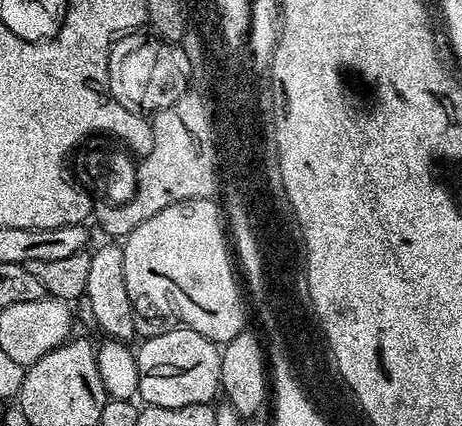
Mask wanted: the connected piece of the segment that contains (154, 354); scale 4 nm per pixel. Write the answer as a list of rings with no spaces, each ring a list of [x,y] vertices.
[[[167,328],[162,331],[161,334],[152,334],[145,339],[146,342],[142,347],[136,350],[136,357],[138,363],[138,393],[137,397],[141,399],[147,406],[159,406],[160,408],[184,408],[185,406],[191,406],[192,404],[210,404],[215,401],[214,397],[219,397],[220,387],[222,385],[222,377],[220,376],[220,364],[222,363],[222,352],[219,343],[214,342],[211,338],[205,338],[200,336],[200,332],[195,330],[187,330],[185,328]]]

